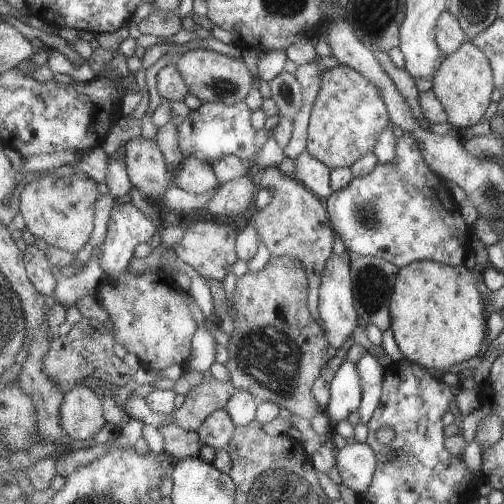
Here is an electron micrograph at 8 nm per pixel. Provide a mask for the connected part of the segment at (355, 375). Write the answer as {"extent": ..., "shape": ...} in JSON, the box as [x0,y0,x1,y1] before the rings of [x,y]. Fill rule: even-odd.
{"extent":[324,360,363,432],"shape":[[[344,360],[331,383],[332,397],[324,412],[329,419],[331,432],[336,432],[338,423],[347,420],[349,414],[361,406],[363,386],[357,364],[351,360]]]}

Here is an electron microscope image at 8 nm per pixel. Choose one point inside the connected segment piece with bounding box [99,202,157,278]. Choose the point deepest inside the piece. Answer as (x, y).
(128, 226)

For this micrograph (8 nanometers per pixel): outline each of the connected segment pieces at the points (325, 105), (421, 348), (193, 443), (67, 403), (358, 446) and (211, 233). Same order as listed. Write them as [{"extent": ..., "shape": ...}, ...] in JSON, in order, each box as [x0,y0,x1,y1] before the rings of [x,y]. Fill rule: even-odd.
[{"extent":[306,63,391,170],"shape":[[[338,63],[323,74],[323,86],[310,116],[306,150],[331,170],[339,167],[351,168],[361,156],[375,152],[379,134],[391,121],[389,108],[375,82],[371,82],[359,70]]]},{"extent":[392,260,485,374],"shape":[[[429,260],[412,262],[399,272],[392,298],[392,334],[403,357],[411,363],[446,374],[452,366],[485,350],[485,300],[481,299],[473,269]]]},{"extent":[160,421,203,460],"shape":[[[176,421],[160,429],[166,440],[165,451],[172,454],[177,460],[200,456],[203,442],[196,431],[185,430]]]},{"extent":[59,384,107,440],"shape":[[[83,384],[64,392],[59,406],[63,431],[75,440],[94,438],[107,424],[103,418],[103,399]]]},{"extent":[337,440,379,495],"shape":[[[350,440],[337,451],[337,464],[343,482],[360,495],[371,488],[379,458],[369,443]]]},{"extent":[171,220,237,281],"shape":[[[197,220],[186,226],[183,238],[171,246],[178,260],[191,266],[200,276],[222,281],[231,272],[231,266],[237,262],[237,234],[226,222]]]}]

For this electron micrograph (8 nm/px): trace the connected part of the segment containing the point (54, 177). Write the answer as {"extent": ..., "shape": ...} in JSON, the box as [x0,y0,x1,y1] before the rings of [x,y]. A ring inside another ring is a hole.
{"extent":[20,171,101,254],"shape":[[[52,171],[53,174],[41,175],[27,184],[21,196],[20,212],[24,217],[25,228],[35,237],[76,254],[90,243],[95,232],[95,202],[101,196],[99,184],[82,171]]]}

